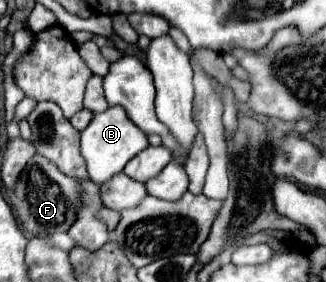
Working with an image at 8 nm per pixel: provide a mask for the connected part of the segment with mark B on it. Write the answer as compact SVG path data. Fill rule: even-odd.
M110 106L108 110L94 114L92 122L82 132L82 156L86 158L90 178L98 184L122 172L126 162L132 160L144 148L148 148L148 136L128 120L128 114L120 106Z

